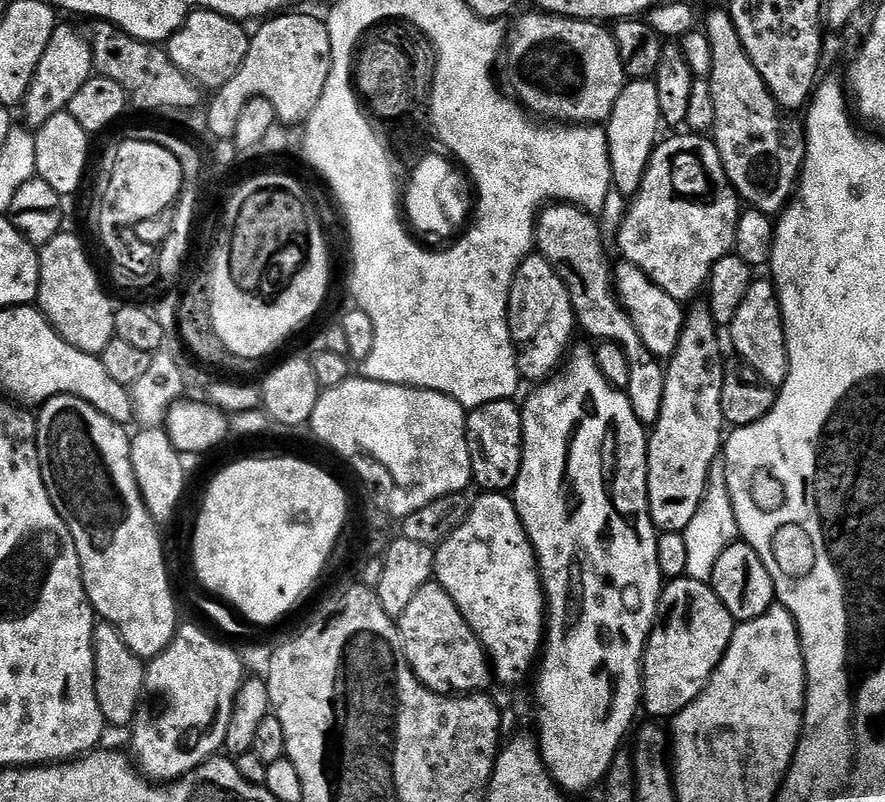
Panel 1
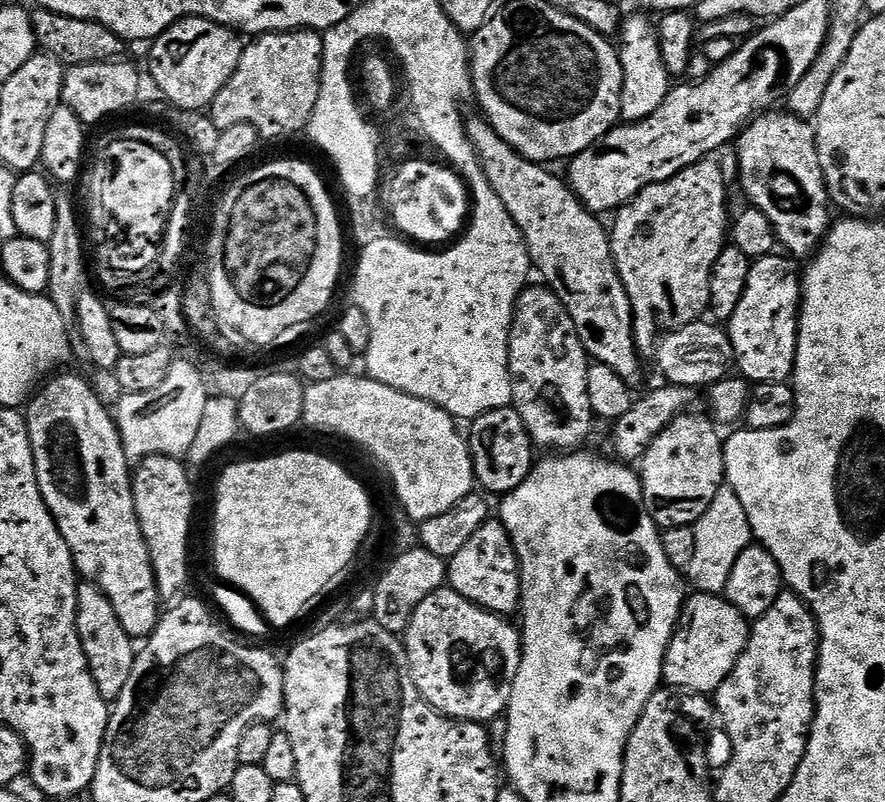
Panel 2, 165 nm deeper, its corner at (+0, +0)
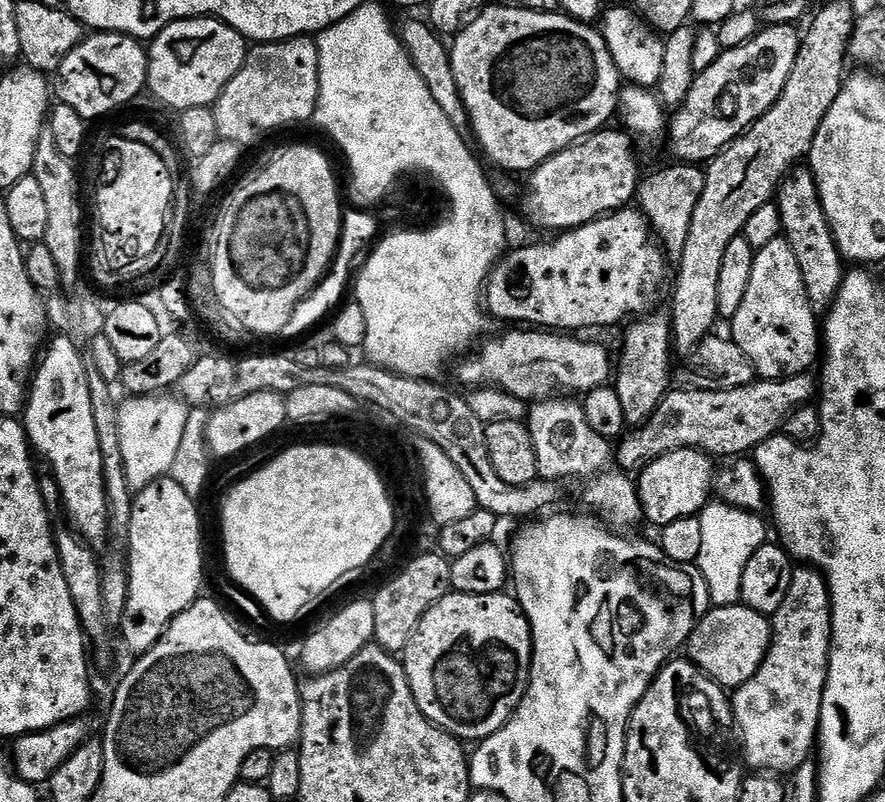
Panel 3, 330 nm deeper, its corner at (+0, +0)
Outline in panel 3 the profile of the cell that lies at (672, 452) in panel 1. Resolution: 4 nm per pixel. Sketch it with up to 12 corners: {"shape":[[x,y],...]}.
{"shape":[[662,454],[639,473],[640,510],[656,526],[700,513],[713,457]]}

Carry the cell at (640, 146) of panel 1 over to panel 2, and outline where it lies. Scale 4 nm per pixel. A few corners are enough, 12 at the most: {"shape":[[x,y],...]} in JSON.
{"shape":[[628,15],[618,37],[625,123],[645,120],[672,87],[659,31]]}

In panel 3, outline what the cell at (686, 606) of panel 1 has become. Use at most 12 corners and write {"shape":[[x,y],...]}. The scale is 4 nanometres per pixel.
{"shape":[[743,602],[709,607],[687,659],[740,688],[772,645],[772,621]]}

